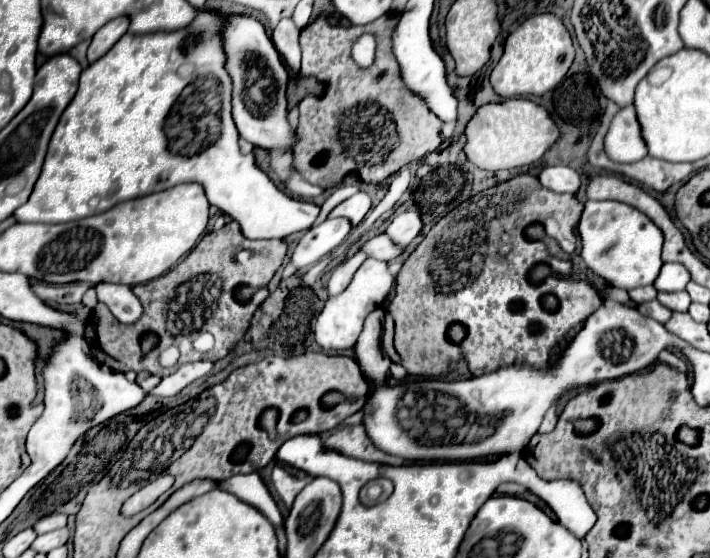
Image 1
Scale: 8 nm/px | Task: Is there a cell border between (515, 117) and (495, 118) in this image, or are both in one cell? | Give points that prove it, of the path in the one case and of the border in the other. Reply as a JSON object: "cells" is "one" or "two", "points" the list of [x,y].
{"cells":"one","points":[[505,117]]}

